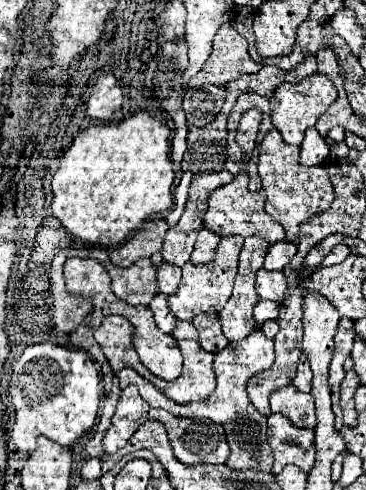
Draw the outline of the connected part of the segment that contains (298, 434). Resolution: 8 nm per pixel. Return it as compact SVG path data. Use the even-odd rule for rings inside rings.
M284 415L268 417L268 443L274 449L274 473L282 471L282 465L298 465L302 471L310 471L314 465L314 431L294 427Z

